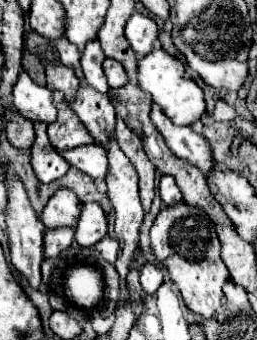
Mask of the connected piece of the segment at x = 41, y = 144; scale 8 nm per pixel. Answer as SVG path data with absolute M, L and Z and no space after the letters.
M34 123L36 139L32 145L32 169L42 183L50 183L66 175L70 165L54 151L46 135L46 123Z

